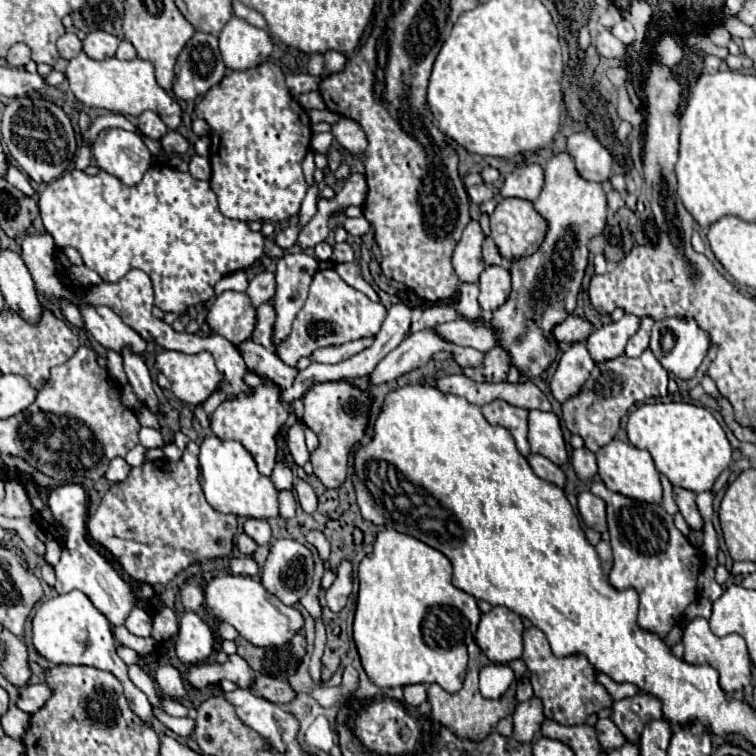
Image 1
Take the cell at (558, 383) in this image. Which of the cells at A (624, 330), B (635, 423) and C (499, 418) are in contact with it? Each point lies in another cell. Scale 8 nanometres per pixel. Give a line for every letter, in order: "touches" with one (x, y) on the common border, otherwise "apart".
A: touches (590, 353)
B: apart
C: apart

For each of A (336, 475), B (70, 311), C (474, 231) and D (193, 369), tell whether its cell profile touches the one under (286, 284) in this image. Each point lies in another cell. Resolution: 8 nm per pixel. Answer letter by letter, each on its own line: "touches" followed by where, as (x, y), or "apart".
A: apart
B: apart
C: apart
D: apart

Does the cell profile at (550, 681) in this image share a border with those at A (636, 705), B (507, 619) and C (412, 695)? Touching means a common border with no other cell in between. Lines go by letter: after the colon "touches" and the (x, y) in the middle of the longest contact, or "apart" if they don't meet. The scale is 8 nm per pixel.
A: touches (606, 707)
B: touches (522, 643)
C: apart

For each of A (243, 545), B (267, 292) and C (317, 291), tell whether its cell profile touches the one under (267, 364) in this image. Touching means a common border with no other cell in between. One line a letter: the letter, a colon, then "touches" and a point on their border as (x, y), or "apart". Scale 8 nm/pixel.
A: apart
B: apart
C: touches (282, 360)

